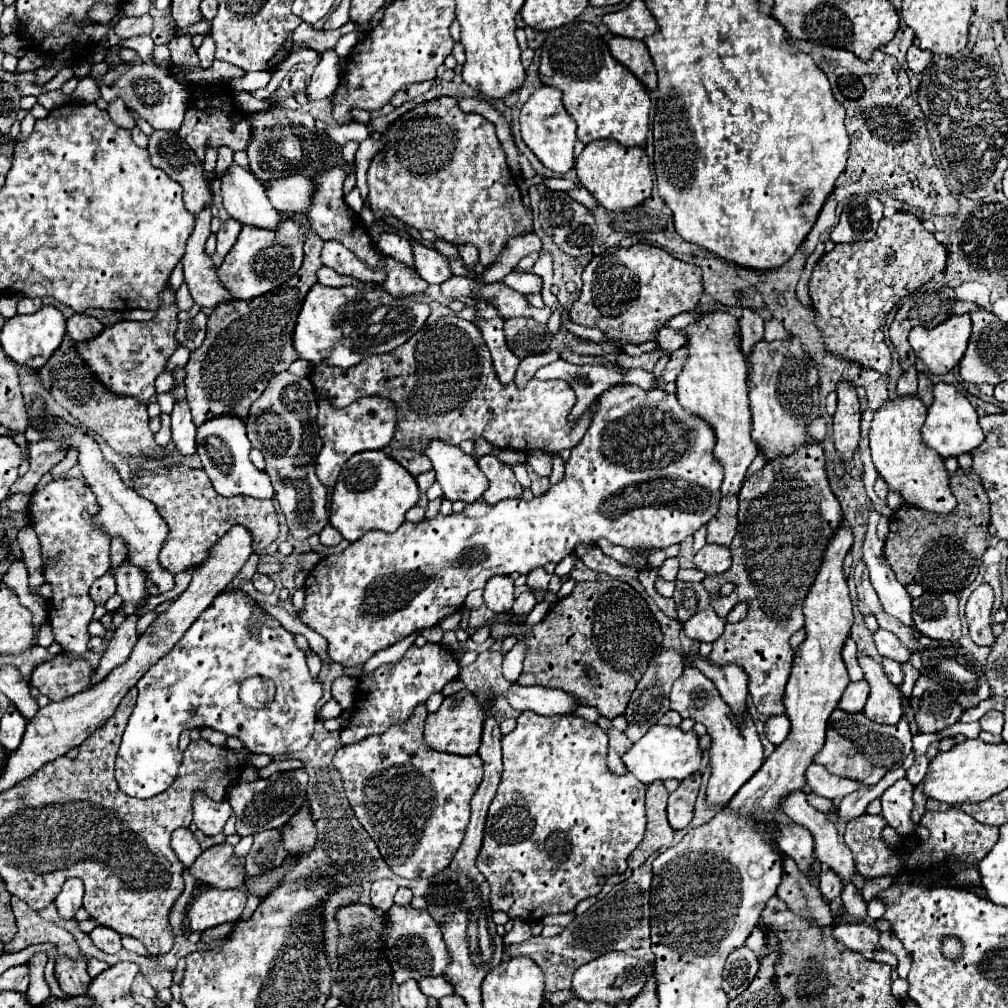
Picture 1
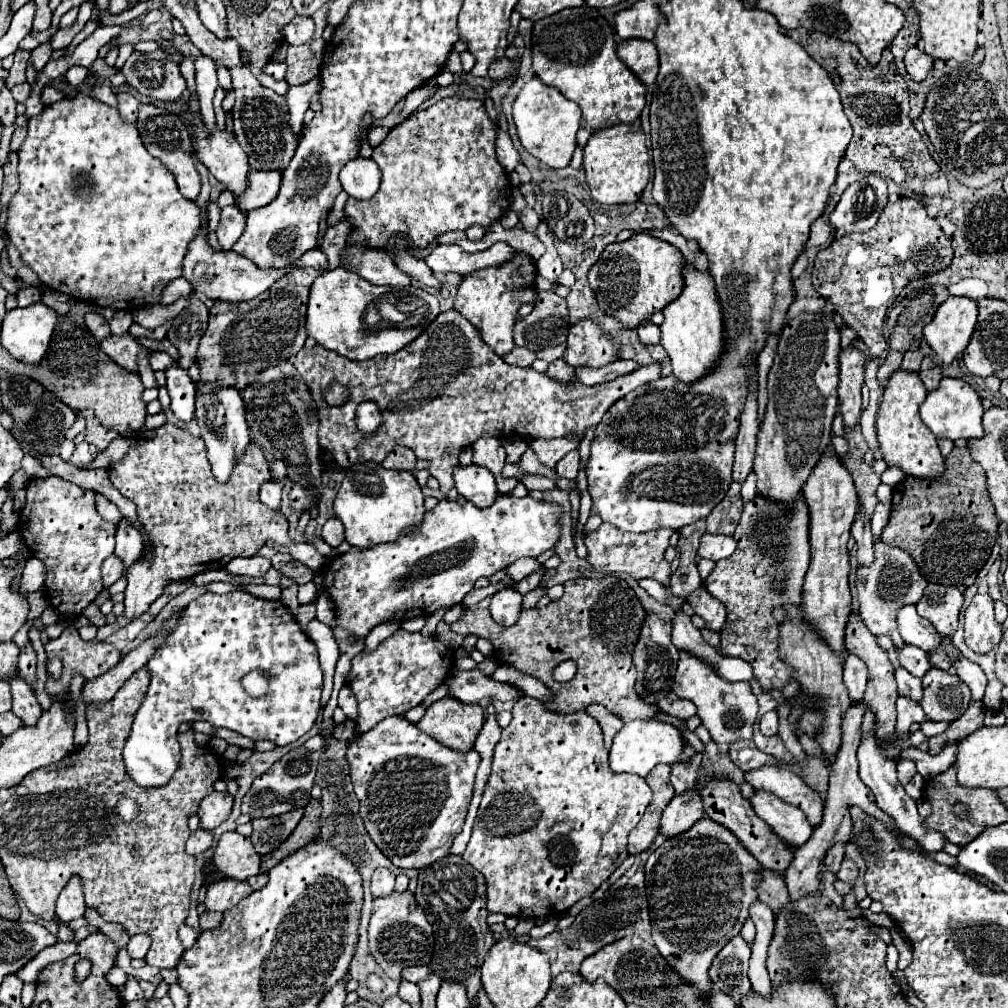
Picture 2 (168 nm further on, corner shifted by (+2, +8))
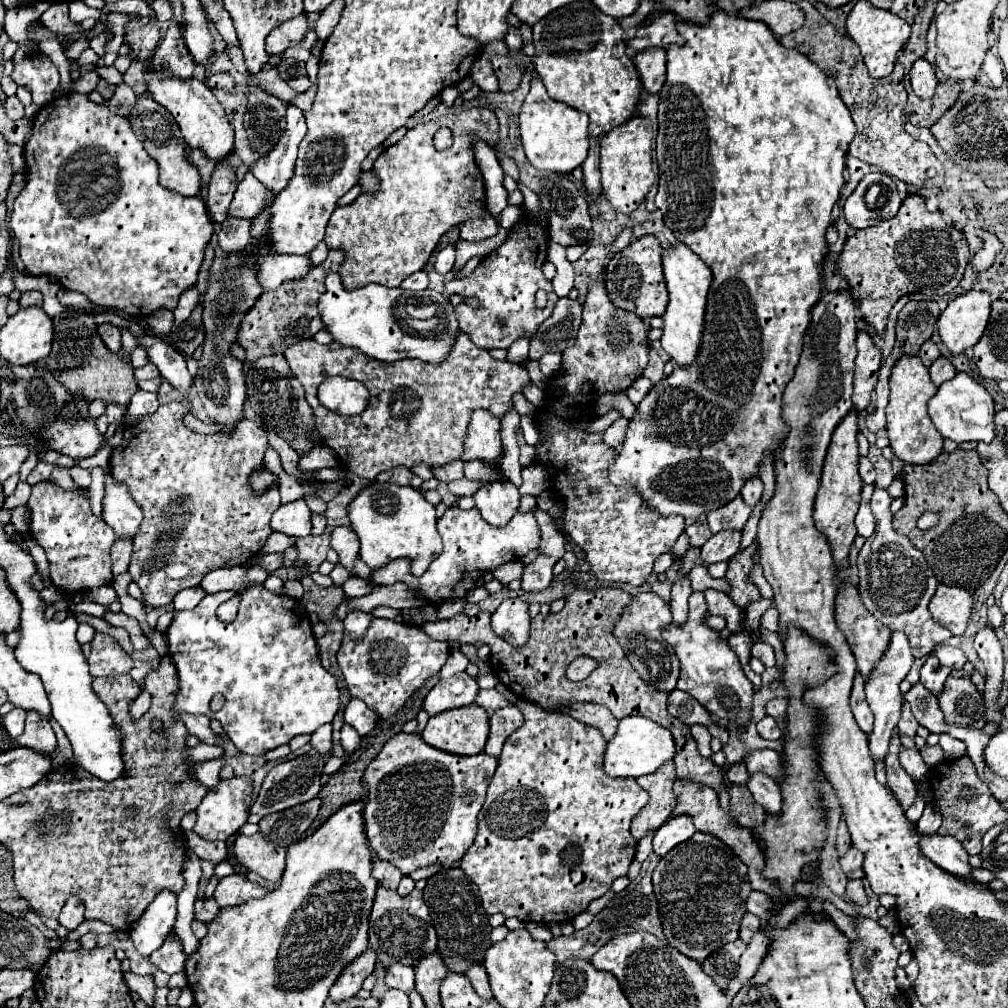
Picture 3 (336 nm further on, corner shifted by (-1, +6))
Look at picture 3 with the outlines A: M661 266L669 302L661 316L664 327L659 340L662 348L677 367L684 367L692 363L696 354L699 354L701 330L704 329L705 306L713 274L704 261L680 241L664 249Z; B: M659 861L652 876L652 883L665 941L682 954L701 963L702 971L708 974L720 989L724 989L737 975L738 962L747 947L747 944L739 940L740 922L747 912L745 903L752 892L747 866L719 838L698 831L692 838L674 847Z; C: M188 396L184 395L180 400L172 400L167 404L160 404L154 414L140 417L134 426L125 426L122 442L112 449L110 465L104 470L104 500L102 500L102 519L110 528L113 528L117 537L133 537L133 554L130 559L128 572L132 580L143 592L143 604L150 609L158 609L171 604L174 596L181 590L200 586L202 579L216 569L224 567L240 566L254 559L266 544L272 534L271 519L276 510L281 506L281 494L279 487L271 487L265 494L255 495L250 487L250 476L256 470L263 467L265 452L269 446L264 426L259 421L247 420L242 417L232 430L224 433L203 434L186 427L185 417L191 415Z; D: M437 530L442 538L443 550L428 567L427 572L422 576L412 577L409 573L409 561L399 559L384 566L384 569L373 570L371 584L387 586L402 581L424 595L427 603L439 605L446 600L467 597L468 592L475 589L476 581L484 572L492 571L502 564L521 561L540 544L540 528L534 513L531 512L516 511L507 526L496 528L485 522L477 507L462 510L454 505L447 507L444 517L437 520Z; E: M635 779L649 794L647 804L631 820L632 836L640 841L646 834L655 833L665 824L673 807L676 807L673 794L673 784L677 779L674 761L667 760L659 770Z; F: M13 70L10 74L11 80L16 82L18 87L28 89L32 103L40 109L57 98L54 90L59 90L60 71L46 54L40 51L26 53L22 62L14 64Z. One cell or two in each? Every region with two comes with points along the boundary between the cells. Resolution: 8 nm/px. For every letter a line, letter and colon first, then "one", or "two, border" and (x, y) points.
A: one
B: two, border (738, 939), (724, 943), (701, 963)
C: two, border (108, 468), (114, 477), (125, 483), (132, 499), (141, 510), (142, 519), (134, 537)
D: one
E: one
F: one

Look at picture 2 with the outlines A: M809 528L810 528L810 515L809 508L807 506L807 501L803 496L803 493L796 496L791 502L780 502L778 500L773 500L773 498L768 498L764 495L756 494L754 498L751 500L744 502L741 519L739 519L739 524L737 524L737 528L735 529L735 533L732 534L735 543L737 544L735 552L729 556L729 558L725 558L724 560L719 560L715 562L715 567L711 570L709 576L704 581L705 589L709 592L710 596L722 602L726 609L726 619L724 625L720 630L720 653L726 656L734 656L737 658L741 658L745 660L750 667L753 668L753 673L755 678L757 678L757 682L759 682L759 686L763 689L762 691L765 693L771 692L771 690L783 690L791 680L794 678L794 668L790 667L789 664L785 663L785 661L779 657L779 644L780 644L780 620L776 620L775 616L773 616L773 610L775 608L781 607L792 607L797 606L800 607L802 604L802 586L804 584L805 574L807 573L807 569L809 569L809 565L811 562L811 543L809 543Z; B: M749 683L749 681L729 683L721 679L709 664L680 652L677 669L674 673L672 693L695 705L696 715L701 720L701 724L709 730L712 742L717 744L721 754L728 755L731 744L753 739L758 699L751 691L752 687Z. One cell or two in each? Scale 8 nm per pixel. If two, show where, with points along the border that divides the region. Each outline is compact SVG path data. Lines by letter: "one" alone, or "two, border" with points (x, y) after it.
A: one
B: one

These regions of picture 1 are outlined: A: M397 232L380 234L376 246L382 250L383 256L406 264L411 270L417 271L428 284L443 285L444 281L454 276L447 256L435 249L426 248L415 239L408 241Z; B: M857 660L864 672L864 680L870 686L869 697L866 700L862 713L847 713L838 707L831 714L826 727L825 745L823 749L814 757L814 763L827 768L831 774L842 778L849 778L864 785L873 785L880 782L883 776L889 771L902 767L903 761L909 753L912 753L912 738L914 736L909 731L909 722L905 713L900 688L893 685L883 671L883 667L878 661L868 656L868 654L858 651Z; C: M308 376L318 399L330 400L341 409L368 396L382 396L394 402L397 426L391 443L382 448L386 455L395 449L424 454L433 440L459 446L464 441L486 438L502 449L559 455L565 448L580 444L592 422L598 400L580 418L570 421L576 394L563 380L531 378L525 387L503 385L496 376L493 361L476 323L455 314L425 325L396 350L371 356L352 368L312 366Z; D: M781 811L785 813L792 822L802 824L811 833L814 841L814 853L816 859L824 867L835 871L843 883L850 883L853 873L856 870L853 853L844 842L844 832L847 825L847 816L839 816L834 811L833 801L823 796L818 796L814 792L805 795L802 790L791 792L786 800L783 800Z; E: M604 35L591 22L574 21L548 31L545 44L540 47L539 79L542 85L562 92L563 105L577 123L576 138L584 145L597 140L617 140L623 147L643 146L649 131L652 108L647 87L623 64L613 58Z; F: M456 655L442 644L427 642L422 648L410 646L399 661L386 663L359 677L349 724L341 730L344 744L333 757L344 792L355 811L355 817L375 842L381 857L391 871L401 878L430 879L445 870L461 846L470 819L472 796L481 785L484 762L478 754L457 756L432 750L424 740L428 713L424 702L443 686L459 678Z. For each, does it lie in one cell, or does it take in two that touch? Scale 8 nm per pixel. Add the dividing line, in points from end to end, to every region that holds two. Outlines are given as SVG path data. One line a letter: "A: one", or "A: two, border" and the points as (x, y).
A: two, border (410, 241), (409, 245), (416, 270)
B: two, border (862, 713), (871, 720), (882, 724), (894, 724), (904, 713)
C: one
D: two, border (806, 795), (806, 799), (820, 811), (833, 811)
E: one
F: two, border (423, 704), (419, 703), (404, 722), (395, 723), (381, 733), (344, 745)

